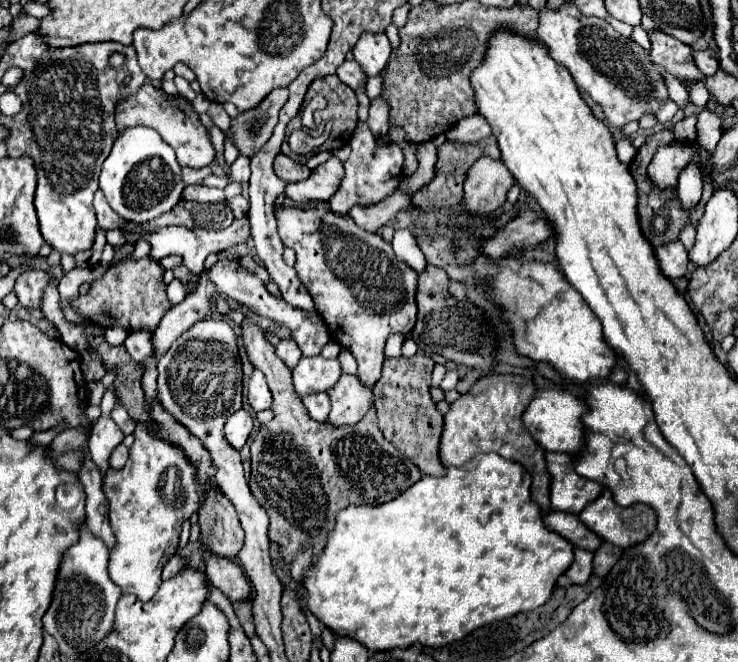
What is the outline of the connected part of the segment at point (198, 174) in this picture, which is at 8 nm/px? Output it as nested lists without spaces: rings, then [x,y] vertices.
[[[184,168],[184,182],[186,184],[198,184],[202,180],[202,176],[210,176],[210,168],[202,168],[202,170],[192,170],[192,168]]]

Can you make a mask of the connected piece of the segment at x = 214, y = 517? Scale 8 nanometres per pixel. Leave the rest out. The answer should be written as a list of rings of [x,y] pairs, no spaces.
[[[216,484],[208,492],[204,492],[204,500],[198,510],[198,524],[202,528],[202,542],[210,548],[210,552],[216,552],[216,556],[222,558],[236,558],[240,544],[244,544],[244,530],[240,528],[240,520],[230,500],[220,492],[220,488],[216,488]]]

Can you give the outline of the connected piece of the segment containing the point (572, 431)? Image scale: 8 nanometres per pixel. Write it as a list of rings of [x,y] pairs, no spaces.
[[[548,388],[548,390],[538,390],[528,408],[522,414],[524,428],[530,432],[530,436],[546,448],[546,452],[576,452],[580,446],[584,446],[584,426],[580,424],[580,416],[584,414],[586,406],[580,398],[572,396],[566,390],[558,388]]]

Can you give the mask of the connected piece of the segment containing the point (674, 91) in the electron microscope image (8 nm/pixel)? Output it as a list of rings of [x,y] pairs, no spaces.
[[[662,70],[662,78],[664,78],[664,84],[666,84],[666,88],[668,88],[670,100],[674,100],[674,102],[680,106],[680,110],[684,110],[686,104],[688,104],[686,88],[680,84],[680,80],[678,80],[676,76],[670,76],[670,74],[664,72],[664,70]]]

